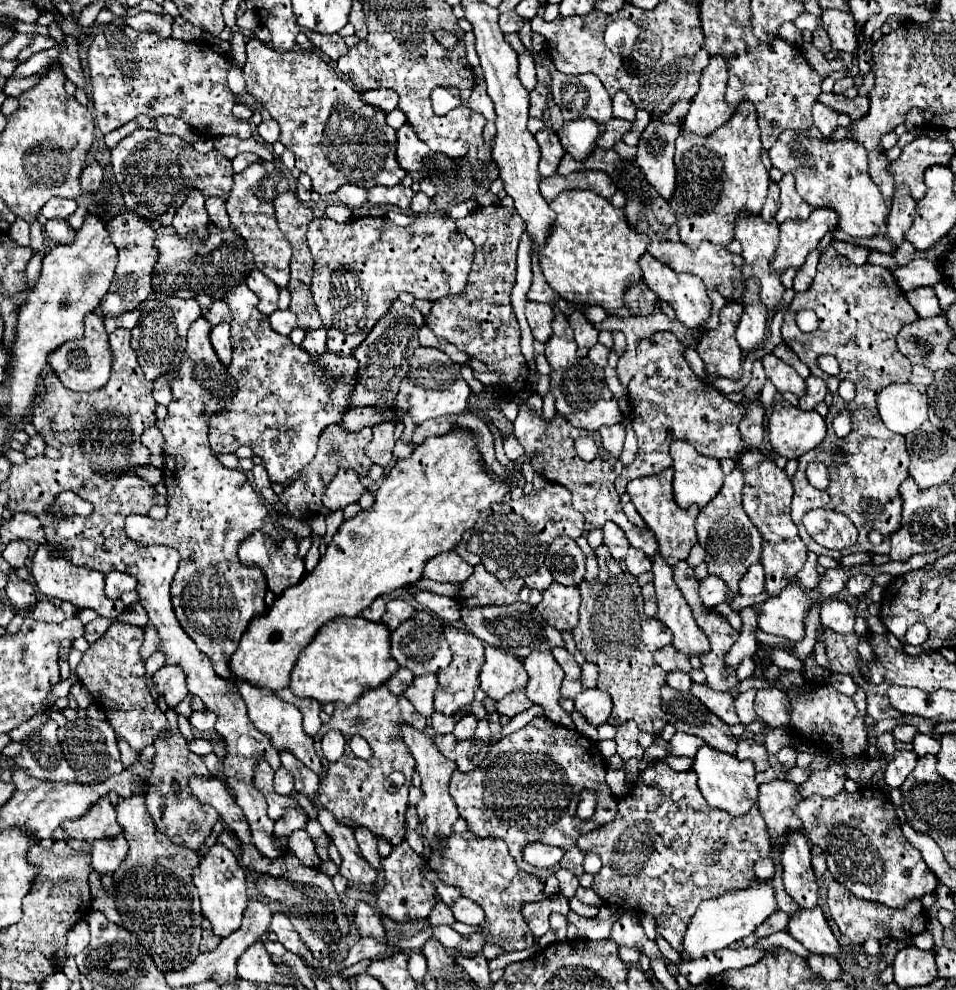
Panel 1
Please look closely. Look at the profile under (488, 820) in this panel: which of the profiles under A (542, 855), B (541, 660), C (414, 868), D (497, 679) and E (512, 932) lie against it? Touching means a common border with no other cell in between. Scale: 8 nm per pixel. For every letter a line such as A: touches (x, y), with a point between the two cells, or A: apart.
A: touches (546, 844)
B: touches (558, 724)
C: apart
D: apart
E: touches (508, 852)

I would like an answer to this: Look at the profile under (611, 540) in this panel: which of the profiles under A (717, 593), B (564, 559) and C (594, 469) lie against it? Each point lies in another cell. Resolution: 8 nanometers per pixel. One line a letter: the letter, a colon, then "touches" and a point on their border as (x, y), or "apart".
A: apart
B: apart
C: touches (620, 528)

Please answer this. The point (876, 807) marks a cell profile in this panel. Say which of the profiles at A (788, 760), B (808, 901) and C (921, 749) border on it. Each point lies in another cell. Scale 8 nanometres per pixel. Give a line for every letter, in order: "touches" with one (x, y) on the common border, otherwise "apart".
A: apart
B: touches (807, 837)
C: apart

